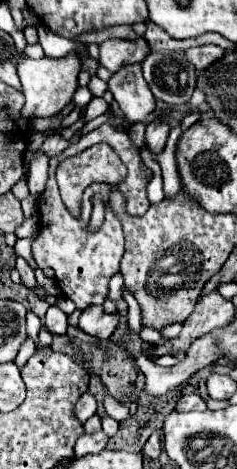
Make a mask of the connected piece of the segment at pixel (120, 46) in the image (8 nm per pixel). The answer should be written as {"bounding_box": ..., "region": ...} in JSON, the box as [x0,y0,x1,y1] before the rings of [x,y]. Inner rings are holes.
{"bounding_box":[98,36,148,72],"region":[[[140,36],[136,40],[106,40],[100,44],[98,62],[110,72],[118,72],[126,64],[138,64],[146,58],[148,44]]]}

